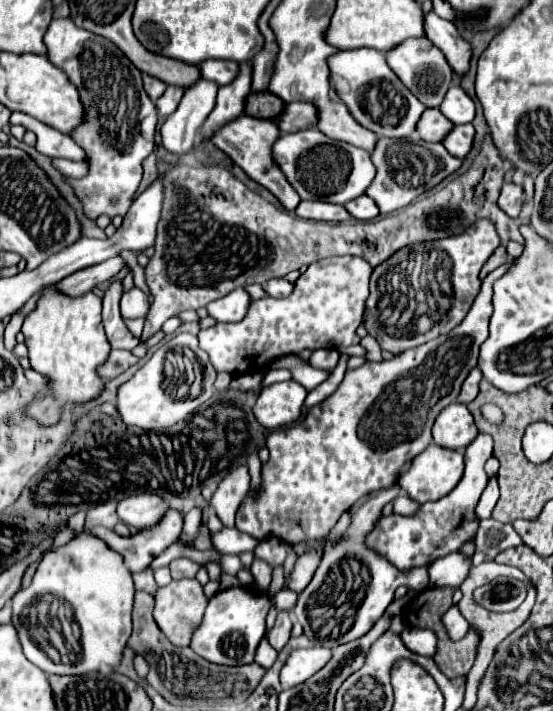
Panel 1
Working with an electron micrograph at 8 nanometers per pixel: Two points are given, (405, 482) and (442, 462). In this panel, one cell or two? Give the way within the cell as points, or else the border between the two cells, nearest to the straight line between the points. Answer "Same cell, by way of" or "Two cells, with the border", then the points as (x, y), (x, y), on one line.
Same cell, by way of (442, 469)

